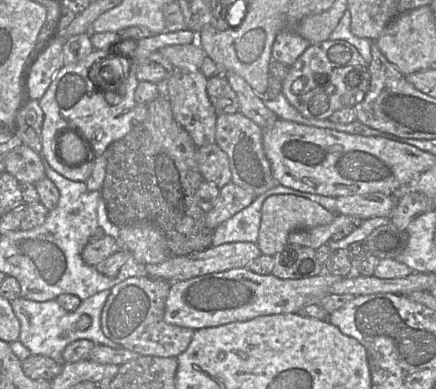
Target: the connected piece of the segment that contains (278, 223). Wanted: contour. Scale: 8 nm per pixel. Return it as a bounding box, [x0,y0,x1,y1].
[257,194,335,256]

